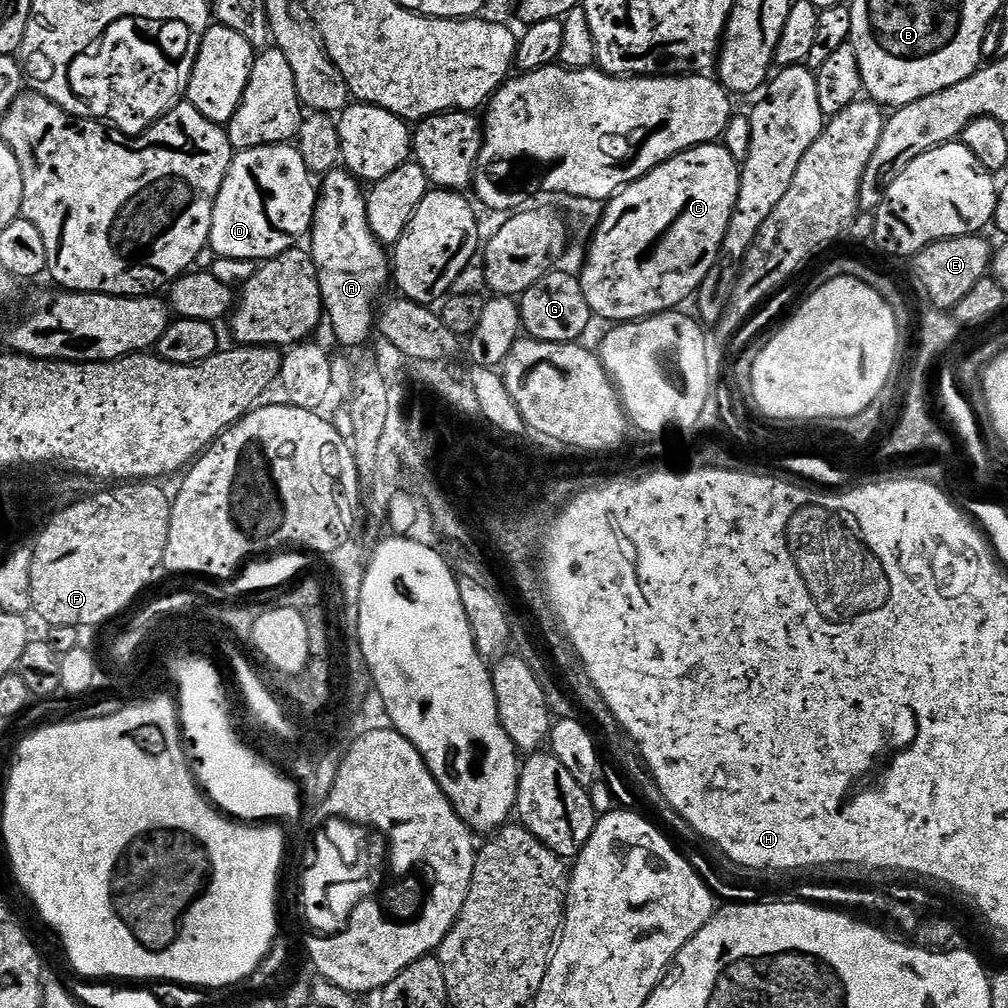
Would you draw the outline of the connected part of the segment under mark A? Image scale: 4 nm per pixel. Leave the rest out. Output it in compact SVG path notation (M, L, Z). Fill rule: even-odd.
M335 168L323 175L309 242L308 250L316 266L327 323L332 323L338 343L359 349L364 346L359 344L371 338L372 330L374 334L376 299L390 284L390 258L387 249L370 230L367 195L359 180L347 169Z

